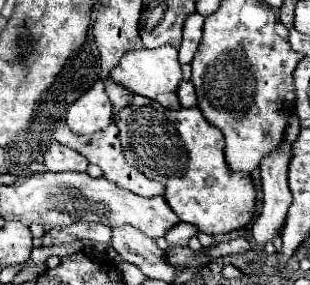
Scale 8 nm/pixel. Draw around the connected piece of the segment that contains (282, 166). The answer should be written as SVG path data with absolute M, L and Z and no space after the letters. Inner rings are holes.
M284 143L266 155L260 163L262 177L262 211L254 219L252 237L258 247L264 247L268 241L280 235L280 229L286 221L286 211L292 203L292 195L288 189L288 159L292 157L292 149L284 151Z

